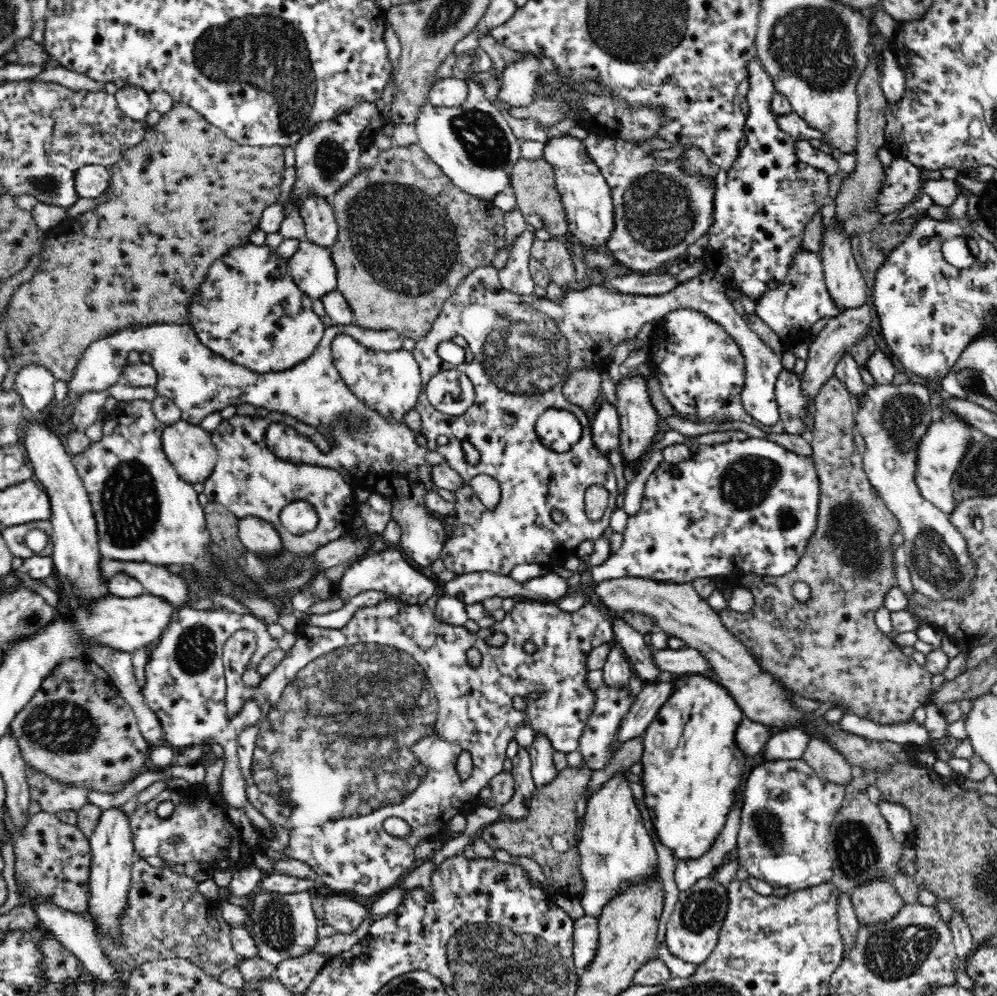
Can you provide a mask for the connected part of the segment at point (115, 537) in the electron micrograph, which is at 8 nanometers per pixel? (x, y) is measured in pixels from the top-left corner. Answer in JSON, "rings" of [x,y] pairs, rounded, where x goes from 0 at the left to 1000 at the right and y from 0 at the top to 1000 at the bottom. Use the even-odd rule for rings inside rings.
{"rings":[[[146,402],[120,404],[111,415],[104,418],[103,438],[97,444],[90,444],[89,450],[82,455],[72,456],[78,478],[88,495],[92,512],[96,521],[99,537],[100,556],[106,560],[124,564],[146,564],[156,568],[180,566],[184,572],[195,572],[203,580],[211,580],[211,588],[223,592],[235,602],[250,610],[251,617],[265,626],[278,624],[280,609],[274,601],[251,595],[241,588],[225,580],[225,567],[221,565],[222,557],[209,554],[208,549],[213,545],[206,514],[199,503],[199,495],[193,485],[183,482],[173,465],[163,453],[161,443],[164,430],[152,412],[152,406]]]}

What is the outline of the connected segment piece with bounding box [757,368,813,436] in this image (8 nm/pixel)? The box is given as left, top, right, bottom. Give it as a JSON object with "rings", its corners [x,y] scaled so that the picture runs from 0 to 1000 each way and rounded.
{"rings":[[[784,370],[778,381],[777,398],[782,413],[782,422],[772,430],[763,425],[759,429],[772,435],[801,436],[808,438],[812,435],[815,423],[806,423],[804,414],[809,411],[809,400],[804,390],[804,377]]]}

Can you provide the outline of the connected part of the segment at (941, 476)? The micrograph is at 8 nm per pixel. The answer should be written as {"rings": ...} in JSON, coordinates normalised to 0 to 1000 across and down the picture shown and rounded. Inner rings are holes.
{"rings":[[[945,416],[938,419],[932,426],[930,433],[920,446],[920,463],[918,468],[918,485],[923,496],[941,509],[945,514],[953,516],[960,504],[956,497],[954,482],[957,473],[960,473],[966,456],[970,453],[974,442],[978,439],[974,435],[977,431],[956,416]]]}

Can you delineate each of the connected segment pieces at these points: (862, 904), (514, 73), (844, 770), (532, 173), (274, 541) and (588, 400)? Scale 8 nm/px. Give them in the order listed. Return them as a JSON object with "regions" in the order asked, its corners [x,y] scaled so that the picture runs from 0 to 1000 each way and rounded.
{"regions":[[[[875,882],[854,896],[862,929],[893,924],[908,908],[892,882]]],[[[525,53],[526,58],[508,66],[499,98],[512,108],[532,106],[537,101],[541,58],[534,53]]],[[[814,739],[808,749],[805,762],[825,784],[843,787],[852,792],[859,776],[851,763],[847,762],[830,745]]],[[[522,158],[512,175],[513,187],[516,188],[519,206],[527,219],[528,225],[536,231],[548,231],[557,240],[565,240],[570,234],[570,220],[557,184],[554,166],[546,159],[529,160]]],[[[253,517],[243,519],[238,522],[238,529],[243,547],[261,559],[276,557],[285,551],[275,527],[263,520]]],[[[578,369],[572,373],[564,388],[566,400],[572,406],[589,413],[600,408],[604,396],[604,380],[600,372],[591,369]]]]}

